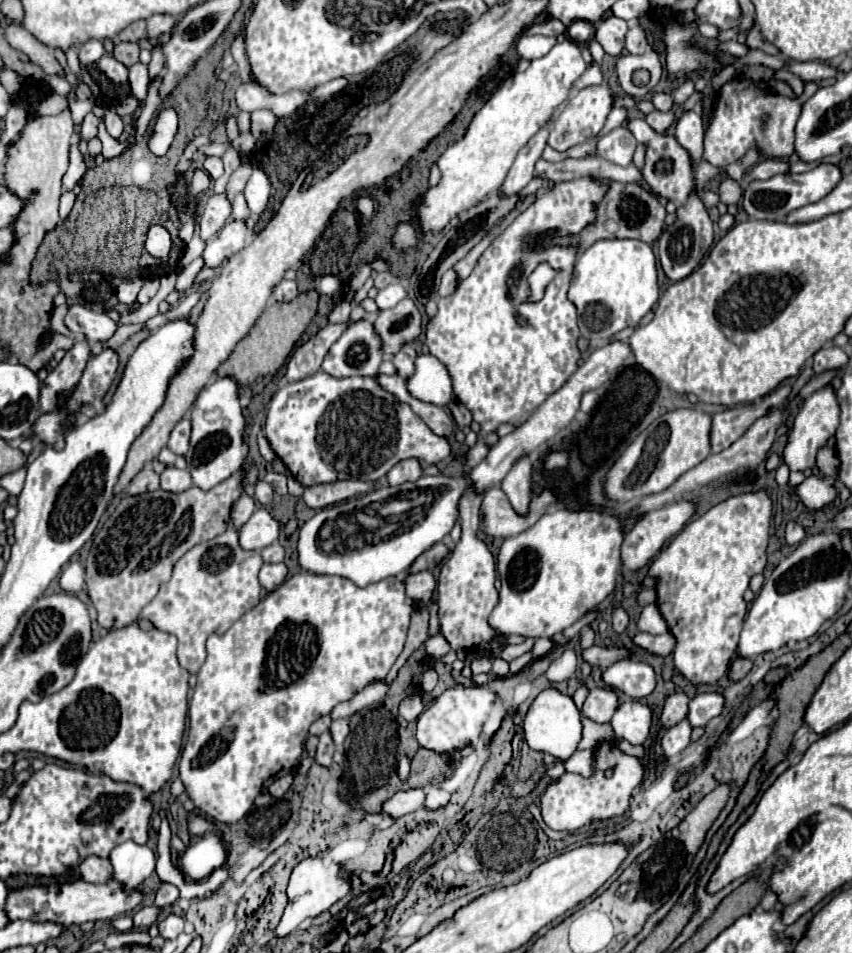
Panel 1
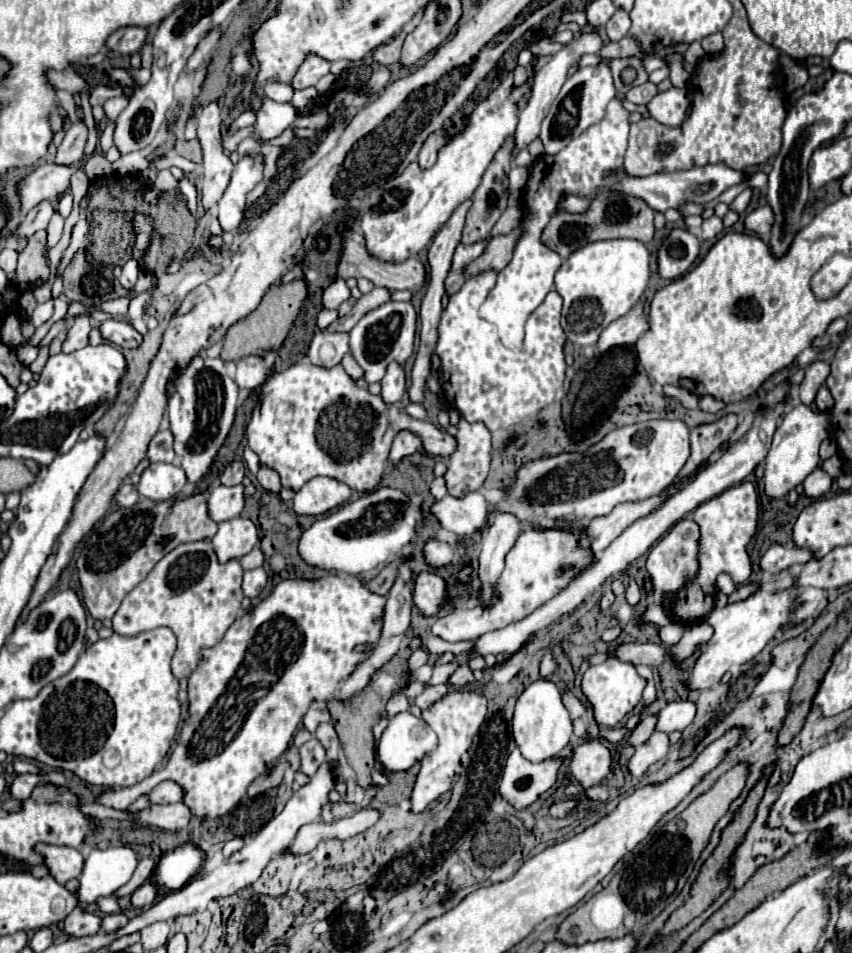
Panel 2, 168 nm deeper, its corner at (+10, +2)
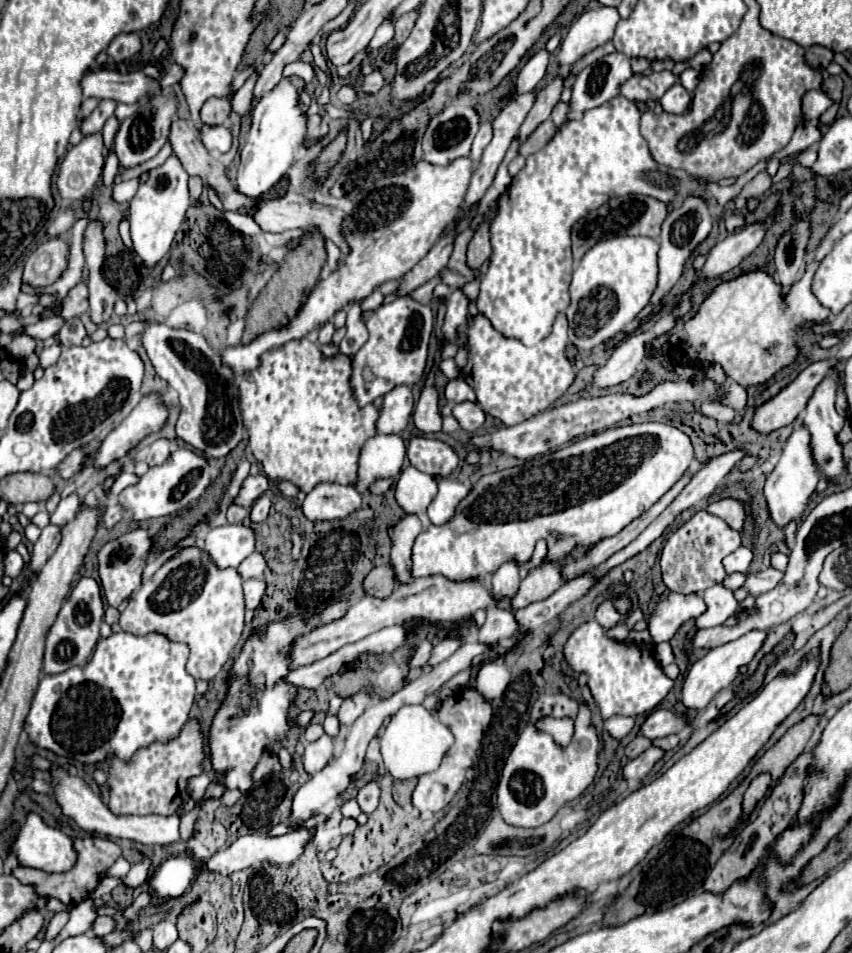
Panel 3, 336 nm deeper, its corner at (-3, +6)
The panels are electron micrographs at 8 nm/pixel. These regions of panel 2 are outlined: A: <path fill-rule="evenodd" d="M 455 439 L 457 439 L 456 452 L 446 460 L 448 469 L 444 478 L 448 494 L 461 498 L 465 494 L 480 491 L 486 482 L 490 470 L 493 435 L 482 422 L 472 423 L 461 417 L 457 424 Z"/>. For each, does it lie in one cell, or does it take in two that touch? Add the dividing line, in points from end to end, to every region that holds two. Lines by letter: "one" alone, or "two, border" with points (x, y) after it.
A: one

